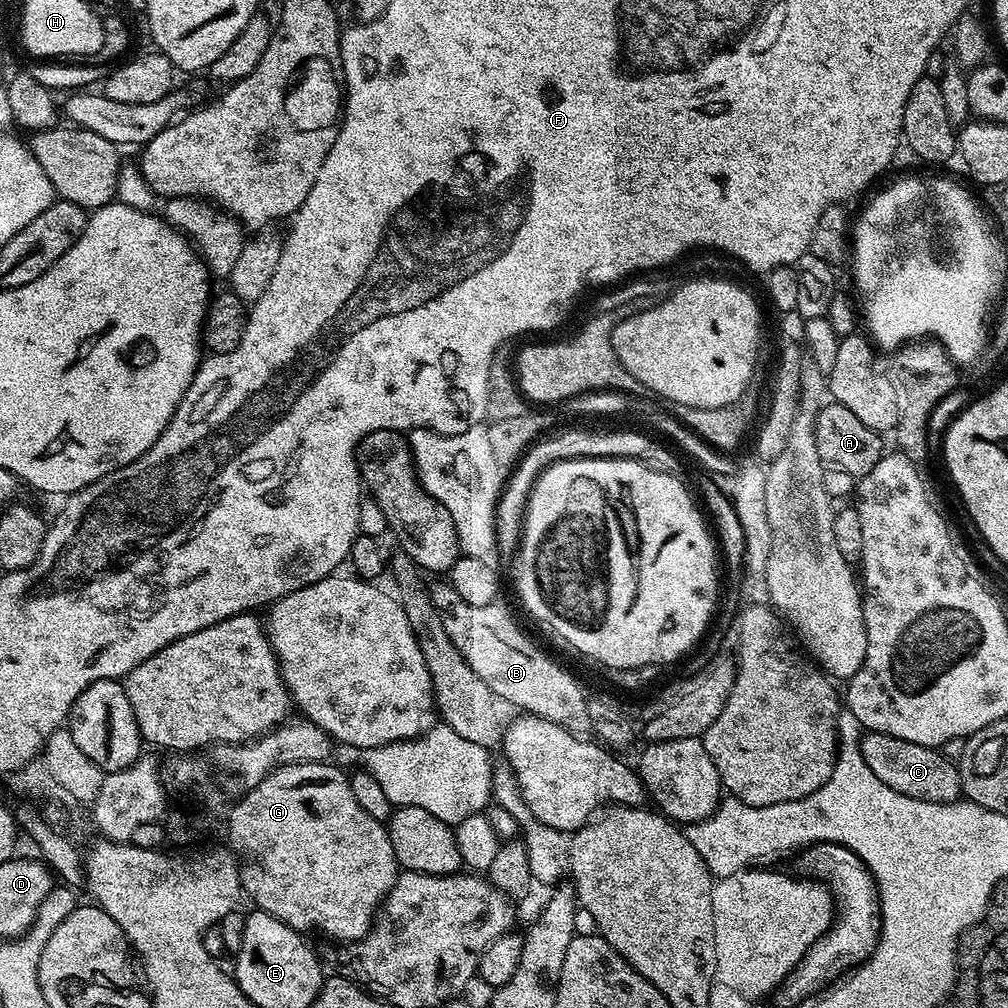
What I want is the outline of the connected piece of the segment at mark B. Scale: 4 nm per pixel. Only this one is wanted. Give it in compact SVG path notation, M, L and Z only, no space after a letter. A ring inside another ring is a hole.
M451 583L431 585L431 598L438 614L441 615L442 625L446 628L446 634L453 642L462 658L469 664L470 669L478 674L486 682L486 686L494 694L501 695L508 702L523 710L529 716L537 716L546 722L554 722L570 734L584 738L591 733L590 718L587 717L589 697L584 697L580 684L560 664L555 664L522 629L516 625L516 620L504 608L499 608L499 603L493 602L486 606L470 606L458 594L458 590L452 588Z

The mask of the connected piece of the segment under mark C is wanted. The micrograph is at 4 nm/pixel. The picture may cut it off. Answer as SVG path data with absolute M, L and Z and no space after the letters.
M865 731L860 738L860 749L866 766L878 777L878 782L886 782L890 790L898 794L906 794L906 798L918 798L935 804L952 804L961 799L960 770L955 759L947 760L943 751L926 746L918 746L918 742L906 742L902 738L894 738L890 734Z

